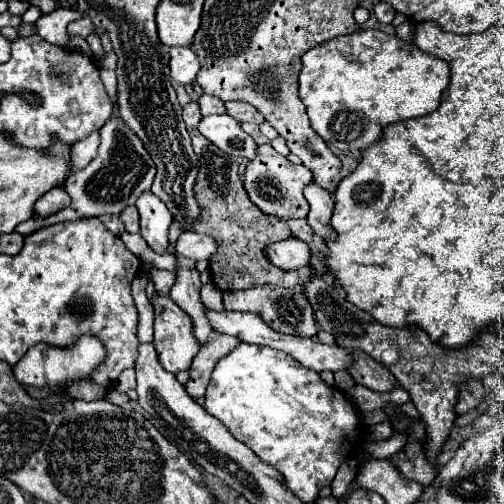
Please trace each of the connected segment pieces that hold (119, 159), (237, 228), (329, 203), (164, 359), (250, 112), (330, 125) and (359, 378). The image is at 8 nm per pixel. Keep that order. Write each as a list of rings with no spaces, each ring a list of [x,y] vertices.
[[[111,118],[103,128],[101,128],[101,144],[99,144],[99,154],[83,168],[73,172],[65,180],[65,190],[71,196],[71,206],[63,208],[61,212],[53,216],[33,216],[29,222],[23,222],[15,228],[15,232],[29,236],[39,228],[51,226],[55,222],[67,222],[67,220],[79,220],[85,216],[103,216],[103,214],[121,214],[127,206],[133,206],[135,200],[151,188],[155,176],[155,164],[141,144],[139,136],[119,118]]]
[[[189,102],[183,108],[183,122],[187,124],[187,130],[193,140],[193,150],[199,158],[199,172],[193,186],[193,192],[197,196],[199,208],[201,208],[201,220],[197,224],[185,226],[187,232],[195,230],[199,234],[213,236],[217,240],[217,252],[209,260],[211,268],[211,280],[219,290],[241,290],[241,288],[253,288],[261,284],[277,284],[293,288],[299,282],[297,270],[283,270],[269,264],[265,256],[265,248],[273,242],[285,240],[291,236],[289,226],[285,220],[277,216],[265,216],[247,196],[243,188],[243,180],[239,178],[237,160],[225,156],[217,146],[213,146],[201,132],[197,130],[197,124],[201,120],[201,112],[197,102]]]
[[[315,182],[309,184],[309,188],[305,188],[305,198],[311,206],[309,214],[307,214],[307,224],[311,226],[311,230],[323,238],[325,242],[327,240],[335,240],[337,234],[333,232],[329,220],[333,216],[333,198],[329,192],[325,192],[321,186],[317,186]]]
[[[155,292],[151,298],[155,310],[155,350],[161,366],[177,374],[189,370],[191,360],[199,352],[199,344],[191,332],[191,320],[187,312],[177,308],[173,300],[165,294]]]
[[[227,102],[227,114],[233,116],[237,122],[253,122],[253,124],[263,124],[265,118],[247,102]]]
[[[377,28],[357,30],[353,32],[353,36],[337,36],[333,40],[317,44],[309,52],[305,52],[305,56],[301,56],[299,98],[307,108],[311,128],[329,146],[341,152],[365,150],[381,138],[385,126],[431,114],[439,106],[447,84],[449,64],[445,60],[429,56],[427,52],[421,52],[415,44],[385,34]]]
[[[349,352],[353,356],[353,366],[349,374],[355,378],[357,384],[363,384],[375,392],[391,392],[397,386],[395,376],[377,360],[367,356],[365,352]]]

